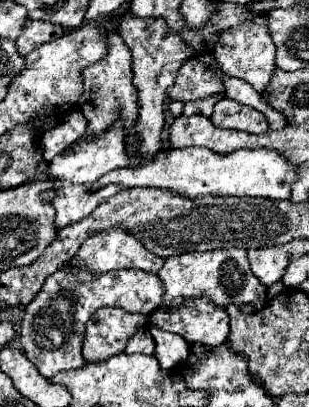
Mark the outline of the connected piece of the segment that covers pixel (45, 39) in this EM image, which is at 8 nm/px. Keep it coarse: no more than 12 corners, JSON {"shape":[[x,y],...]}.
{"shape":[[27,19],[17,39],[25,57],[63,35],[63,27]]}

